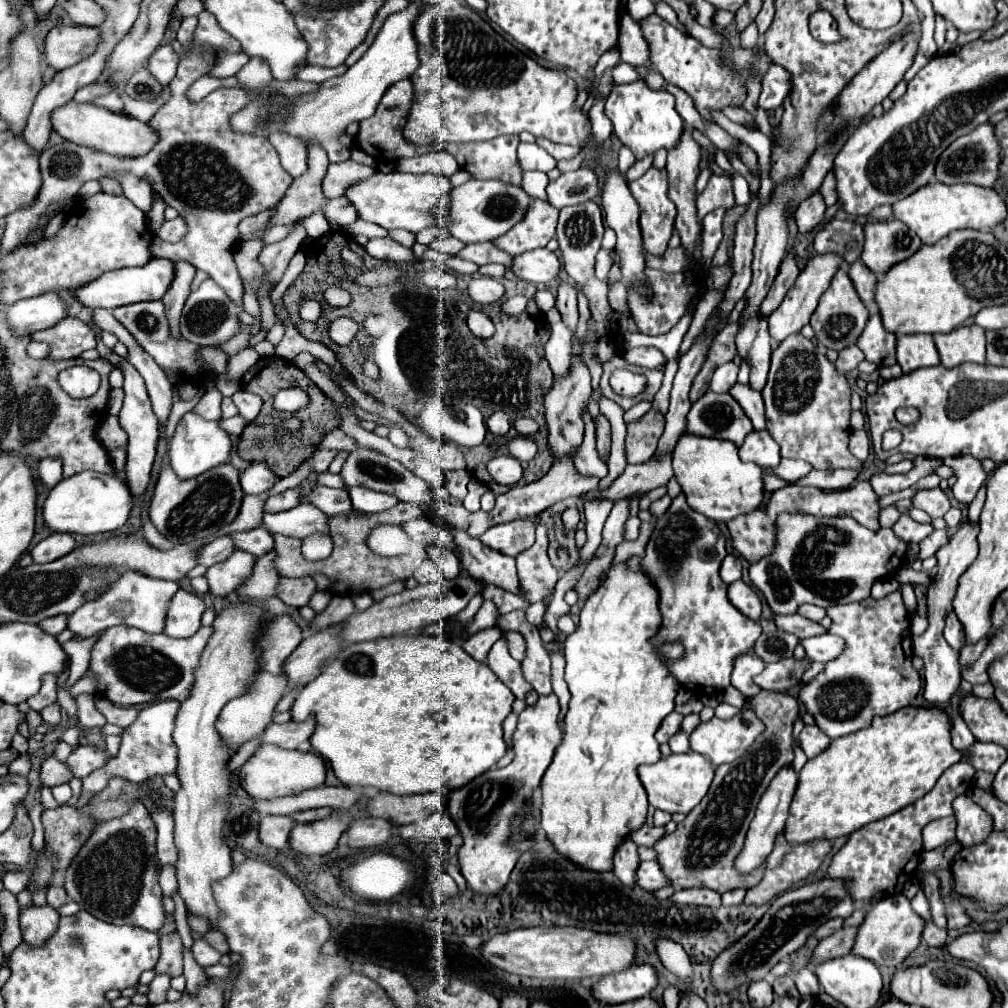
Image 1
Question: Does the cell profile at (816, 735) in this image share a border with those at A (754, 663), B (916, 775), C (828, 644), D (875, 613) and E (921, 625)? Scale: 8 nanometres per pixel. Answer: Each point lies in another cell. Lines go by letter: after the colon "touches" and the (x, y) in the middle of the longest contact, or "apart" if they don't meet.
A: apart
B: touches (822, 751)
C: apart
D: touches (822, 731)
E: apart

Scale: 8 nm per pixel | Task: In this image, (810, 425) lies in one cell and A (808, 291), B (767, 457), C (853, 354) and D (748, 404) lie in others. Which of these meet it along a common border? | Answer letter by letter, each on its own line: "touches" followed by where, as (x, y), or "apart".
A: touches (785, 338)
B: touches (775, 441)
C: touches (838, 369)
D: touches (764, 409)

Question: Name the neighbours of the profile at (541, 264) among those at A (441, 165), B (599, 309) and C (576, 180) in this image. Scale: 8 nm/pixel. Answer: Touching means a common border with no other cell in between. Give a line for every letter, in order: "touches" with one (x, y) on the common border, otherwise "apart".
A: apart
B: touches (559, 257)
C: apart

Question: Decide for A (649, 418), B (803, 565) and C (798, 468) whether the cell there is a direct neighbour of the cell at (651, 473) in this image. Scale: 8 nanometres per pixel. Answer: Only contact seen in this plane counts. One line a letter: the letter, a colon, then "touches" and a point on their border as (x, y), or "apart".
A: touches (640, 463)
B: apart
C: apart

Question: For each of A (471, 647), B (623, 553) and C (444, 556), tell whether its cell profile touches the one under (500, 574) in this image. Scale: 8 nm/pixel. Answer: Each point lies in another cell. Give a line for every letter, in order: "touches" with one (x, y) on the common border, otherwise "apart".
A: apart
B: apart
C: touches (460, 564)

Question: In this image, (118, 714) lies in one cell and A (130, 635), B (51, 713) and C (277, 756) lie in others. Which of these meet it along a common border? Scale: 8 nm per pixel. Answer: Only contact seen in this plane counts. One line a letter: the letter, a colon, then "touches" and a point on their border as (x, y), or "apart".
A: touches (114, 703)
B: apart
C: apart

